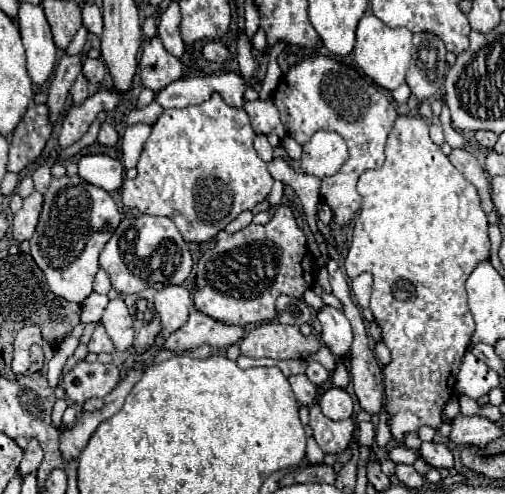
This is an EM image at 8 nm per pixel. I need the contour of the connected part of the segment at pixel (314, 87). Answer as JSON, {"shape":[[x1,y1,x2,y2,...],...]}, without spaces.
{"shape":[[307,57,289,71,279,81,273,103,281,113,281,121,291,139,305,145,315,131,335,131,339,133,347,147,349,159,339,169,337,175,321,179,321,201,333,211,333,221,337,225,351,223,353,215,361,207,361,197,355,189,357,179,367,169,377,169,385,161,385,141,397,119,397,111,391,101,375,89,375,85,361,77,355,69,331,59,331,57]]}

